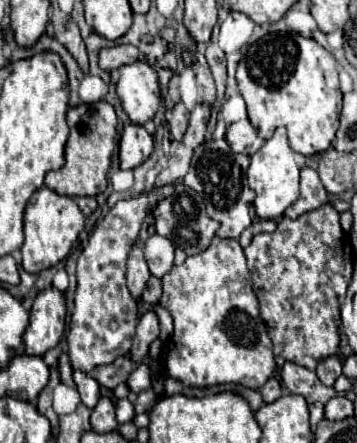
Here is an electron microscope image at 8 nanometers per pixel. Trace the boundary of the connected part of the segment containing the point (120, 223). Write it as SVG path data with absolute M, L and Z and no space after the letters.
M162 186L142 192L140 196L116 202L104 220L94 228L88 246L78 256L78 292L76 306L70 318L70 332L66 336L67 353L72 368L94 370L94 366L110 364L132 348L134 328L138 322L138 300L126 286L126 258L138 238L142 224L158 200L172 196L174 186Z

